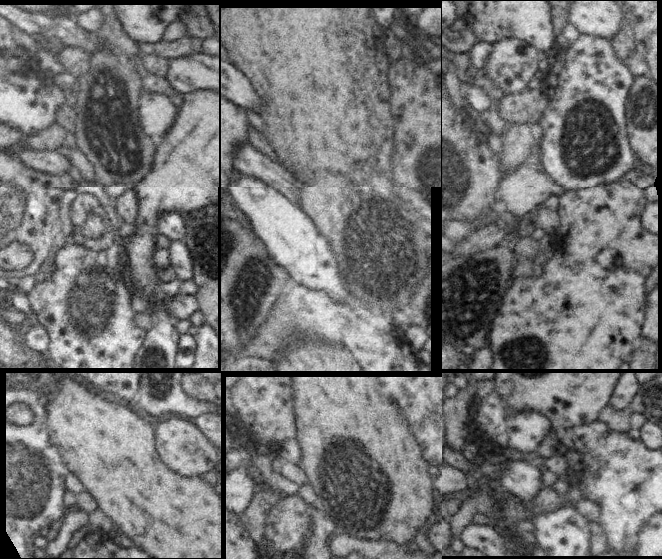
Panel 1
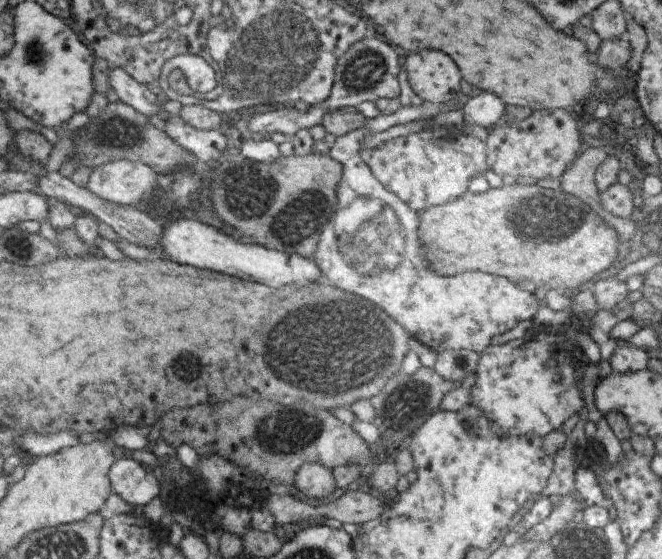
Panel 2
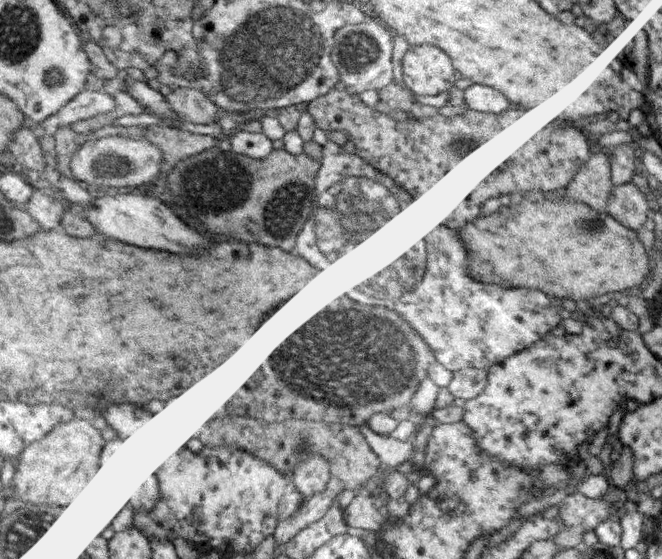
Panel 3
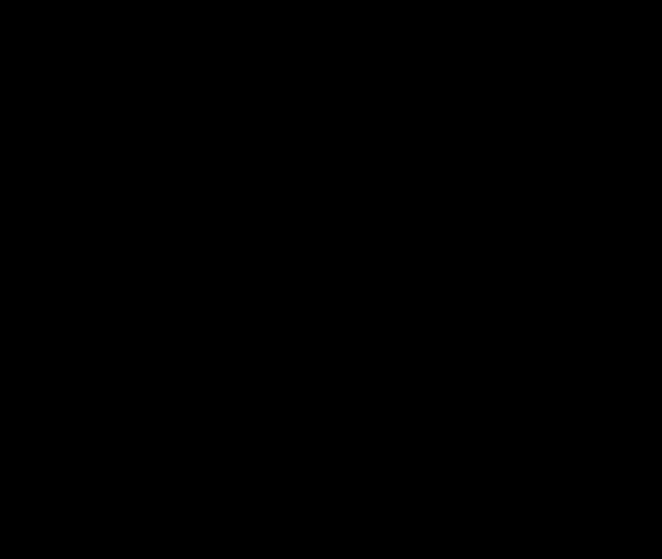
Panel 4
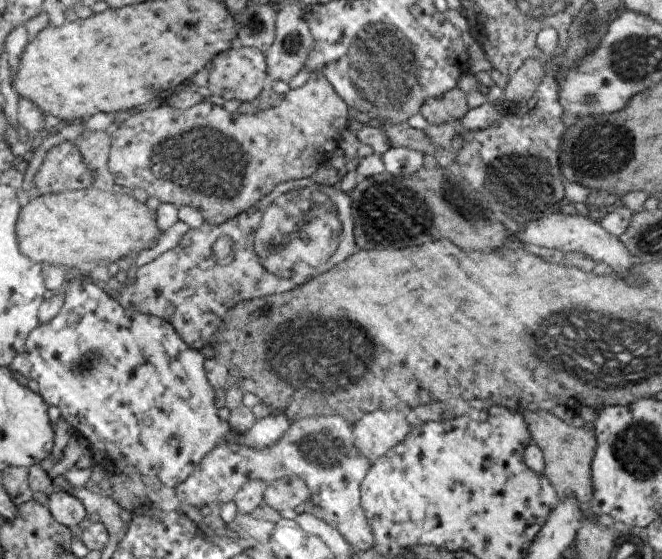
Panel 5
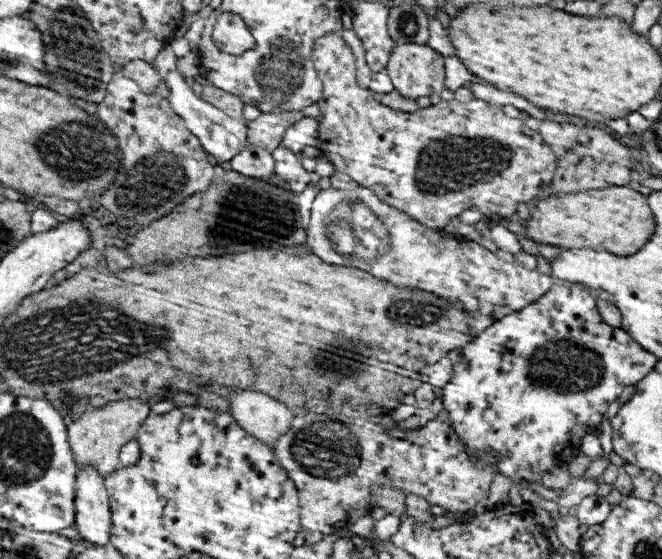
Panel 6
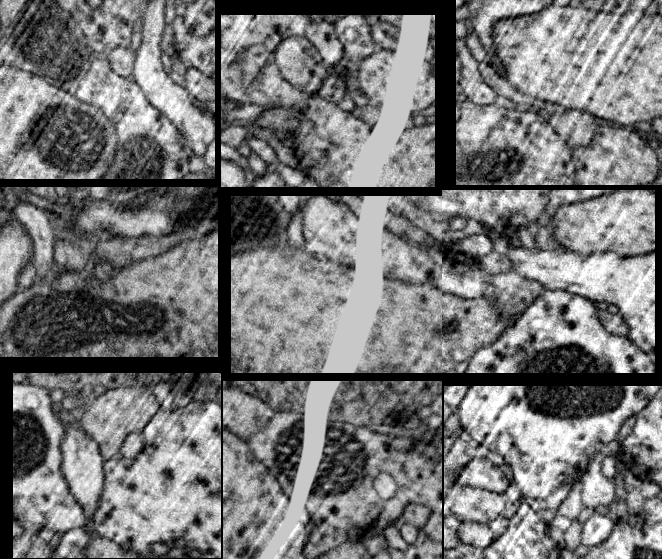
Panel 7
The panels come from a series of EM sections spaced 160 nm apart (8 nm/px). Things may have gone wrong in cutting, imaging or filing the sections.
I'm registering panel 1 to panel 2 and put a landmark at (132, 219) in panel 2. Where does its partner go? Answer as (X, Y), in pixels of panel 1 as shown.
(198, 122)

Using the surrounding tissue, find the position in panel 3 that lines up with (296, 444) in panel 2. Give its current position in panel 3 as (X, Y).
(305, 453)

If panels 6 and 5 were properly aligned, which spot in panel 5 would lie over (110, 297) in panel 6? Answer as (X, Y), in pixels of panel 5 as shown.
(551, 297)

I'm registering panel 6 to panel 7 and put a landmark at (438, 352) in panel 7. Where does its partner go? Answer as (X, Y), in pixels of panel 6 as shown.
(412, 337)

